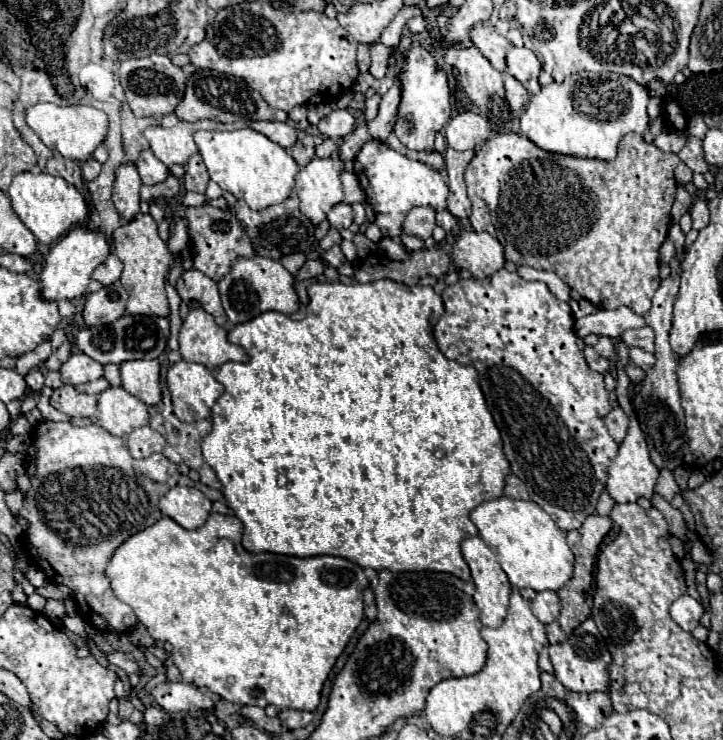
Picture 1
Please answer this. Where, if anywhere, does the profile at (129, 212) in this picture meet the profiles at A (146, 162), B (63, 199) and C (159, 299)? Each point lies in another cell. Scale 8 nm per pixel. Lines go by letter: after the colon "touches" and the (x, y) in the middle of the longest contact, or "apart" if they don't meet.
A: touches (138, 173)
B: apart
C: touches (132, 218)

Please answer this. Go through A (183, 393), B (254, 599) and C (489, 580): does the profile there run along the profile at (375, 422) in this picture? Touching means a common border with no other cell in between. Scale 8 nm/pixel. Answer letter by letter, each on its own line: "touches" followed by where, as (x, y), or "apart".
A: touches (219, 395)
B: touches (290, 554)
C: touches (463, 555)

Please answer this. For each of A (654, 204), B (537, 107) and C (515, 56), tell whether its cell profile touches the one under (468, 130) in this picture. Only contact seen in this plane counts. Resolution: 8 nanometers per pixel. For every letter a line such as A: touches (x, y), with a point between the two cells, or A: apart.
A: touches (484, 140)
B: apart
C: apart

